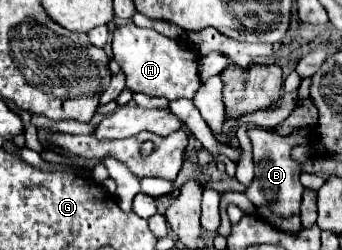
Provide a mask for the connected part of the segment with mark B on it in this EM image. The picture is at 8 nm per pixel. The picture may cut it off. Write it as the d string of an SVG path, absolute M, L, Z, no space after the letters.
M248 129L248 137L252 141L254 147L254 165L256 165L256 177L252 181L252 185L244 191L244 195L256 205L256 201L268 201L268 207L282 217L288 217L296 211L300 211L300 201L302 201L302 183L300 183L300 173L302 173L302 165L298 161L294 161L290 157L292 149L296 145L304 145L308 143L308 131L302 129L298 133L292 133L288 137L280 137L274 131L268 129Z

